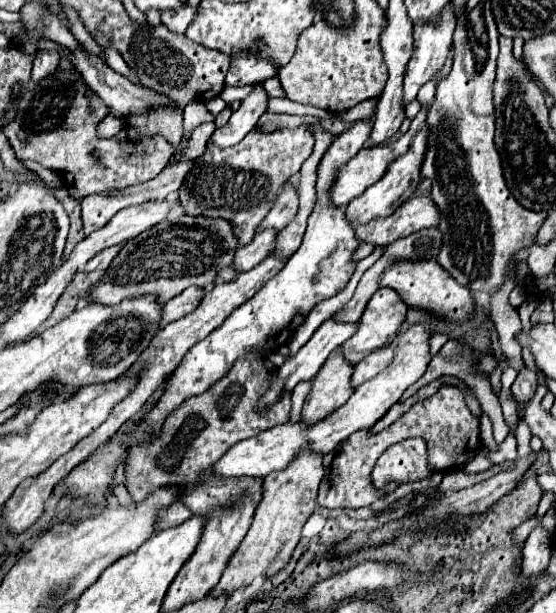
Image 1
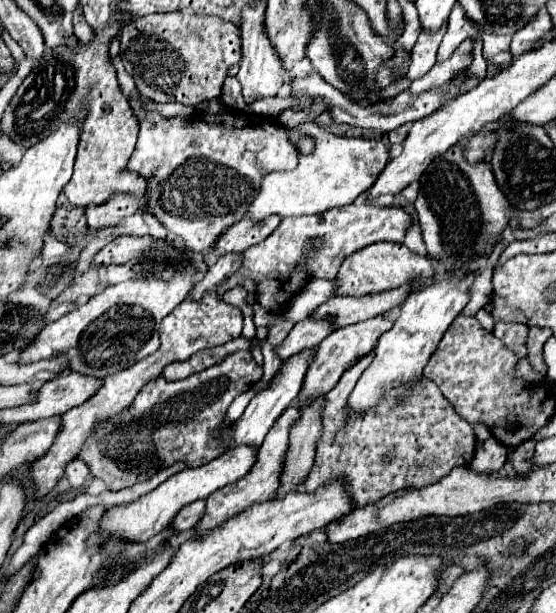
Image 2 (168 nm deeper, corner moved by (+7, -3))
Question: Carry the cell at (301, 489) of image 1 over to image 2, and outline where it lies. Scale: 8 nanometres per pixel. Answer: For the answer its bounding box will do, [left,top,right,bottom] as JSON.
[276,399,322,497]

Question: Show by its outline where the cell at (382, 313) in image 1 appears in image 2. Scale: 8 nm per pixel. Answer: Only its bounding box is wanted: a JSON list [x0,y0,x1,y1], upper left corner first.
[298,317,392,409]

